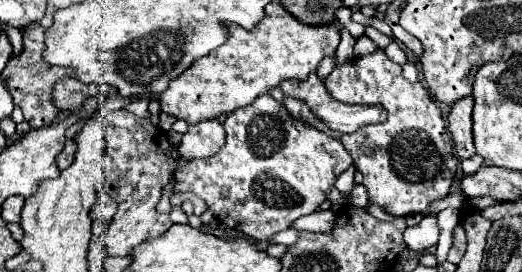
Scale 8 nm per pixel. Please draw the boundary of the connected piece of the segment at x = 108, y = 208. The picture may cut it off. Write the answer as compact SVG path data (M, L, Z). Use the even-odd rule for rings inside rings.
M99 192L97 194L97 202L91 208L91 218L99 220L103 224L109 224L111 218L113 218L113 214L115 214L115 210L117 210L117 202L109 194Z

